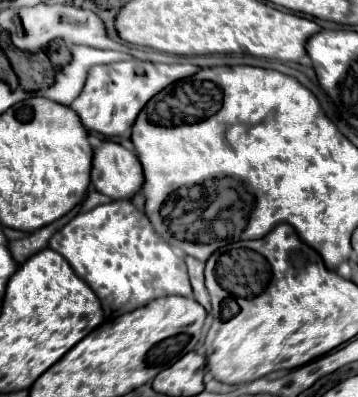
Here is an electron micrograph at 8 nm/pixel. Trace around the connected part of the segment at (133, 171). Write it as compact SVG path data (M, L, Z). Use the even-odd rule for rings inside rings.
M103 140L101 146L93 148L91 184L113 200L131 198L143 186L143 168L137 156L119 142Z

